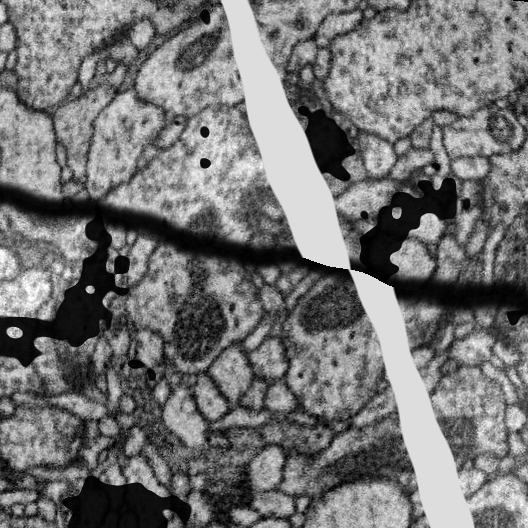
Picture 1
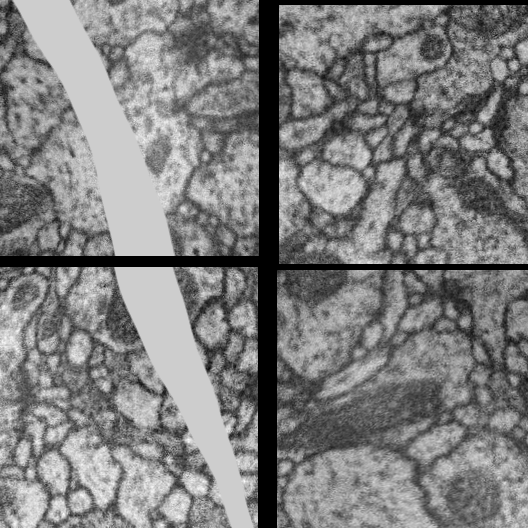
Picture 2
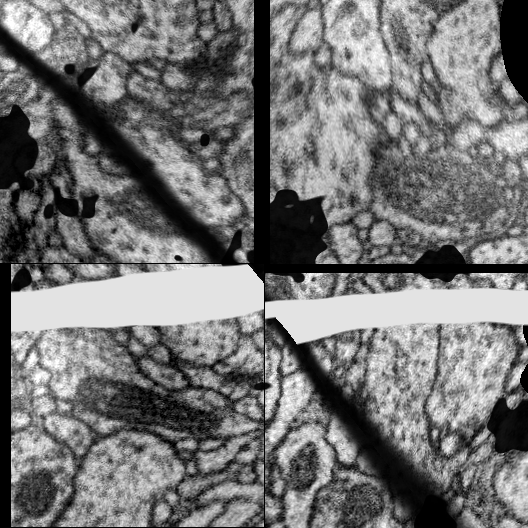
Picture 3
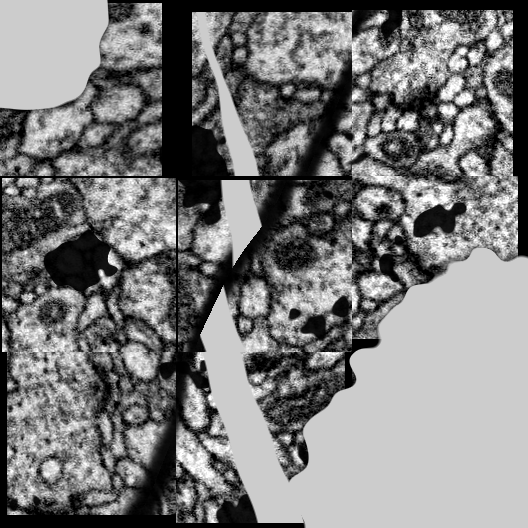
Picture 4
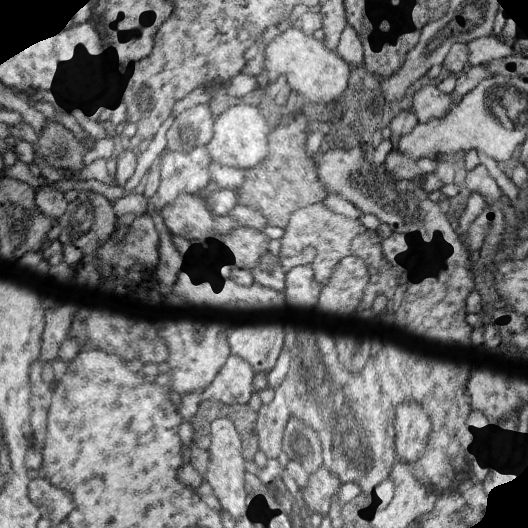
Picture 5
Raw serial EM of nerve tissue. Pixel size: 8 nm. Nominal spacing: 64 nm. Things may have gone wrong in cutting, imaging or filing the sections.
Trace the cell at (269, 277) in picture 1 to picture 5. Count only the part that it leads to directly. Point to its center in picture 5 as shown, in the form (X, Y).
(243, 276)

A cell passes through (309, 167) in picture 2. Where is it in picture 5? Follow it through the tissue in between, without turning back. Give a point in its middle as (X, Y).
(262, 338)

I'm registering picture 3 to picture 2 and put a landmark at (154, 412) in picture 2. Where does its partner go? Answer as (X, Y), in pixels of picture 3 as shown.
(284, 393)

